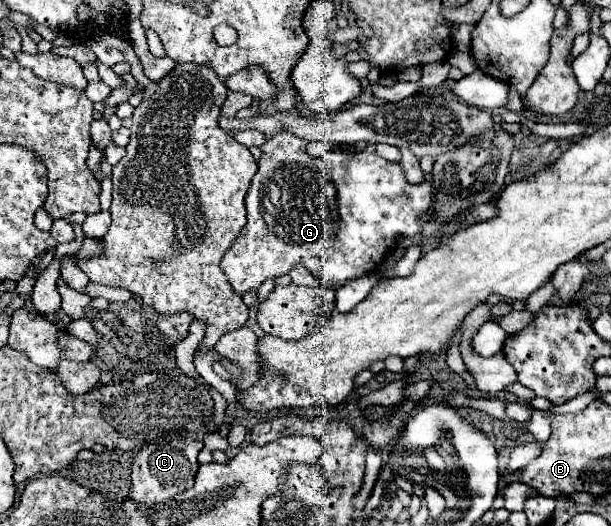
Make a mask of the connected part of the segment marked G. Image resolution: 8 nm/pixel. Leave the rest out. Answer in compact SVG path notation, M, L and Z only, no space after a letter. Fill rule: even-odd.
M281 132L281 134L275 134L271 140L267 140L263 146L261 146L261 158L259 158L259 170L257 174L253 176L251 180L251 186L247 190L247 196L245 196L245 206L247 206L247 224L245 228L241 230L241 234L237 236L235 244L231 246L231 250L223 256L223 262L221 262L221 268L225 270L233 290L237 294L245 294L249 290L257 290L259 284L267 278L277 278L281 276L283 272L281 270L291 270L295 264L303 264L317 280L323 280L323 282L349 282L349 280L355 280L355 278L361 278L373 270L377 270L383 260L385 260L385 254L389 252L389 248L397 242L397 236L401 232L401 236L415 236L417 232L421 232L421 216L427 214L431 210L431 204L433 204L433 186L429 182L421 182L421 184L409 184L407 178L405 178L405 172L403 172L403 166L399 162L389 162L381 156L377 156L375 148L373 146L367 146L367 150L363 152L341 152L341 150L335 150L335 152L329 152L327 154L327 160L325 158L311 158L305 154L305 146L307 142L305 140L299 140L297 136L289 134L289 132Z

